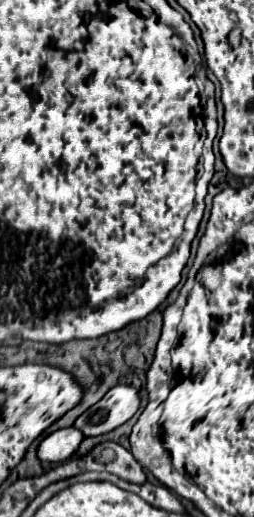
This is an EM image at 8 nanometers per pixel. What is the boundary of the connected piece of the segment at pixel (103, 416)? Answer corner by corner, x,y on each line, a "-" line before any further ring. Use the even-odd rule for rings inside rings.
130,385
112,387
96,405
84,411
74,427
80,429
86,437
108,433
124,425
140,407
138,391

